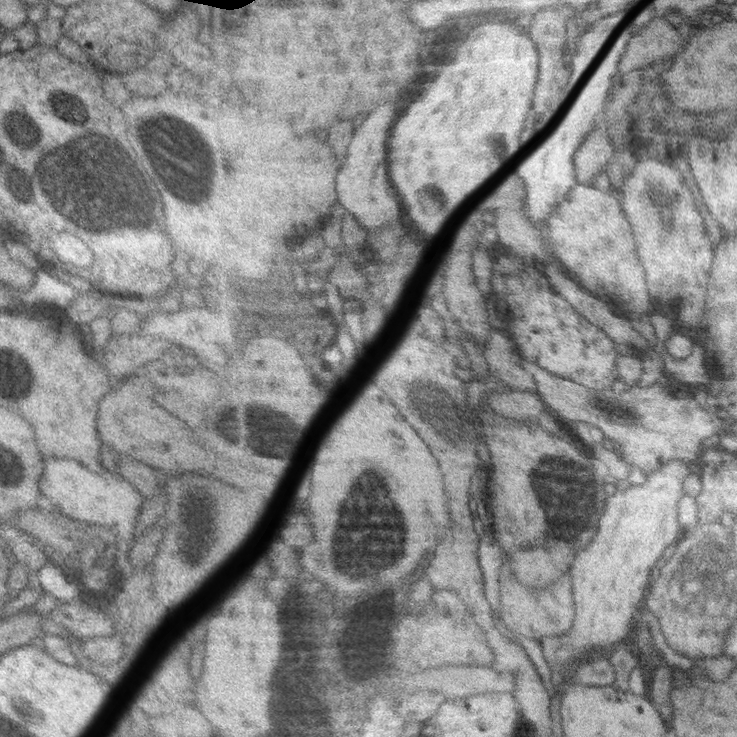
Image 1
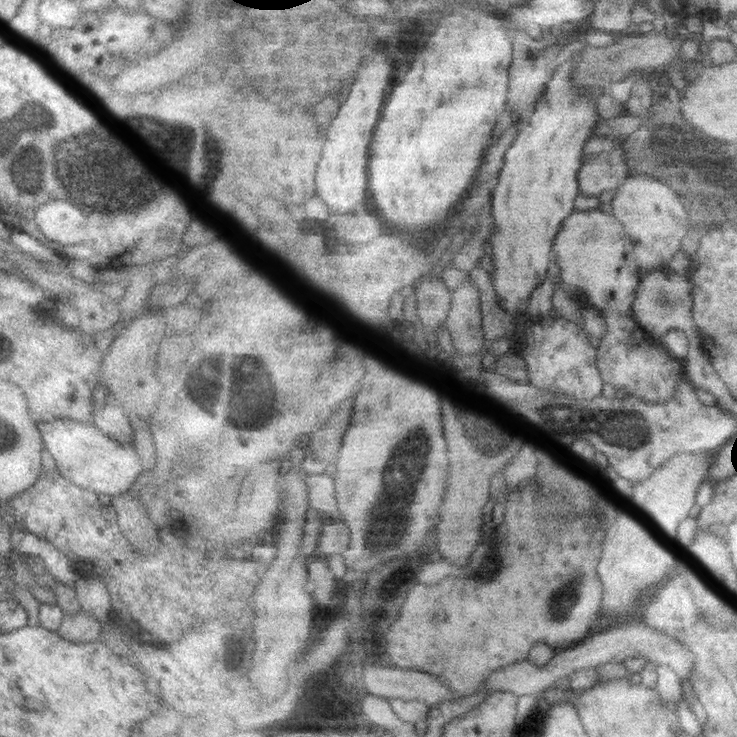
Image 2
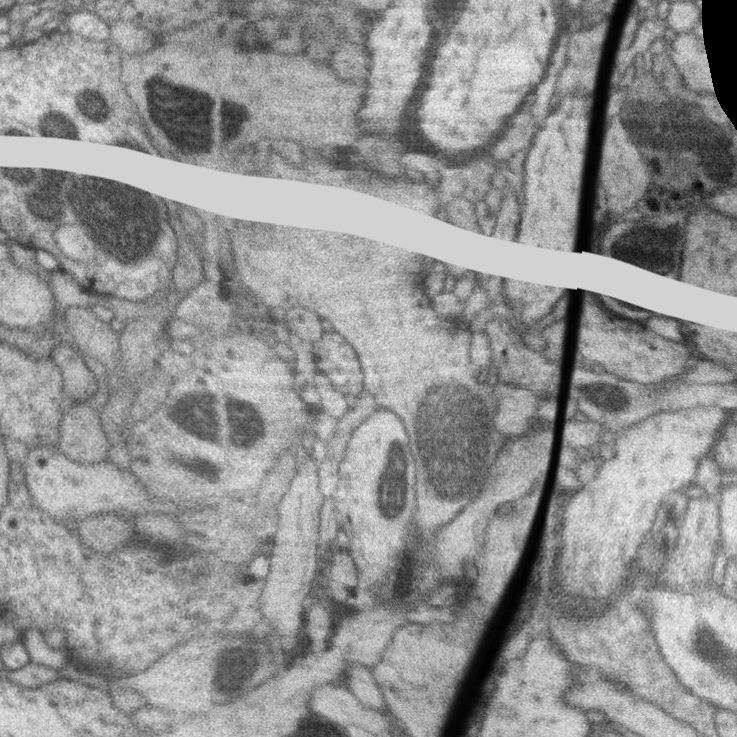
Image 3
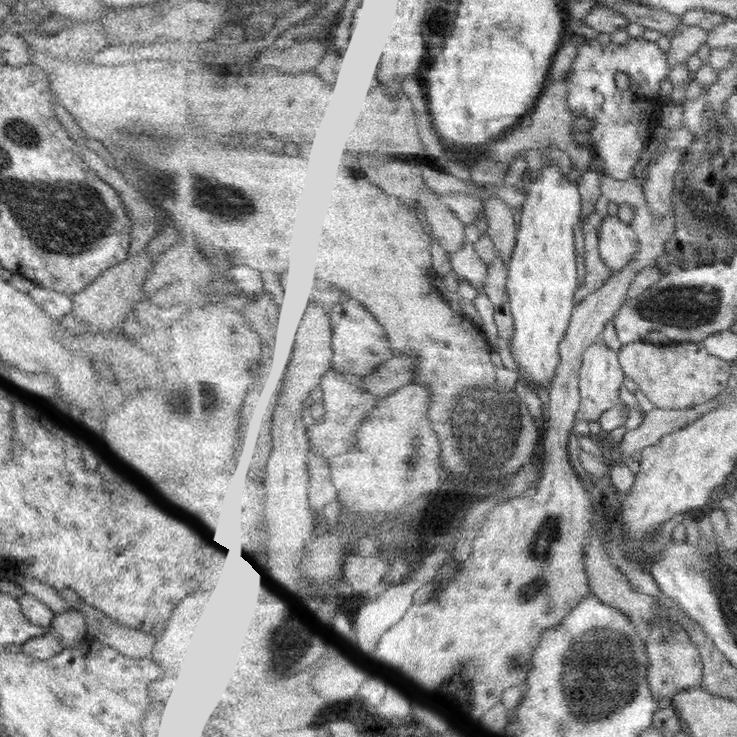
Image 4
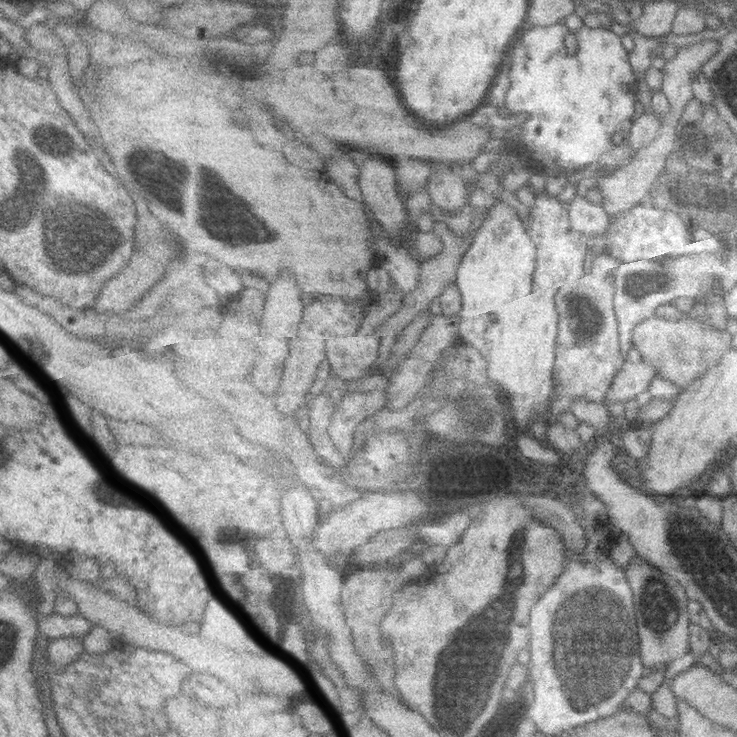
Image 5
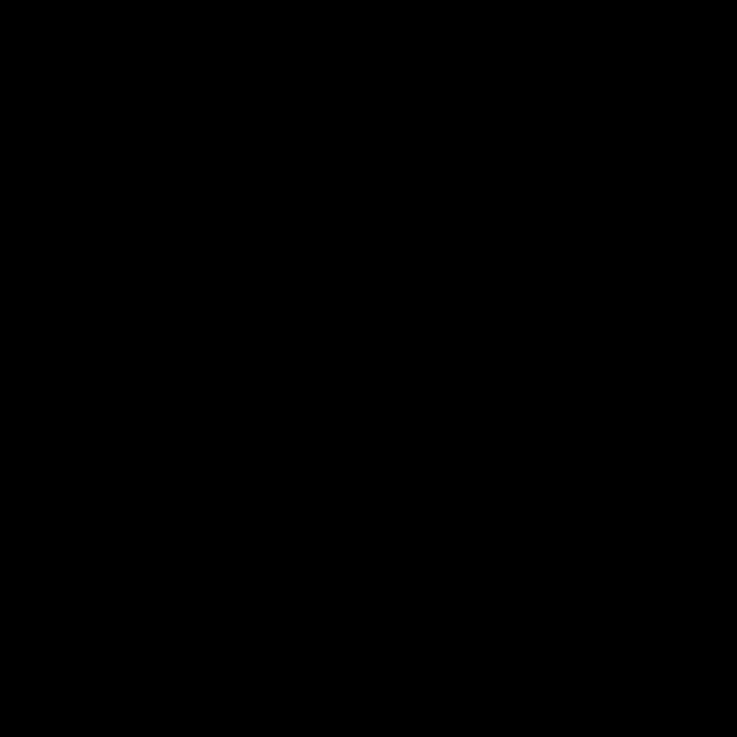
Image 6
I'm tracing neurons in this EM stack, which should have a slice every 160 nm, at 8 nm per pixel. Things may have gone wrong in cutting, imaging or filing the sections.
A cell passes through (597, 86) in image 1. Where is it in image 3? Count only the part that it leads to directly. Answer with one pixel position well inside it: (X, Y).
(559, 172)

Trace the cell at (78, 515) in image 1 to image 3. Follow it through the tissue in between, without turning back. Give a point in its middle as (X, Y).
(70, 492)

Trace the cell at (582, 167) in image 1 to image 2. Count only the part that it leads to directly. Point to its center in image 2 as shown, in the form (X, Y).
(608, 172)

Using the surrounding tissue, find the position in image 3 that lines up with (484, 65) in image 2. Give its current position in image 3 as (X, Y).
(520, 38)

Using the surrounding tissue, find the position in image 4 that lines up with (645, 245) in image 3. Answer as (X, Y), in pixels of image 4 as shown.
(690, 303)

